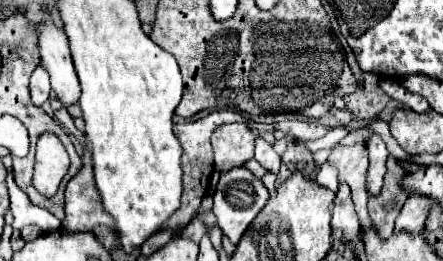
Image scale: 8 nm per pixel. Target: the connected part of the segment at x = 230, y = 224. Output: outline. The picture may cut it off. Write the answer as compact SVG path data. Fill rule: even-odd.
M232 168L220 176L220 182L214 192L214 216L218 218L218 226L222 228L224 236L230 238L230 242L238 244L250 222L258 216L258 212L266 206L268 202L268 190L262 184L260 178L256 178L248 168Z

